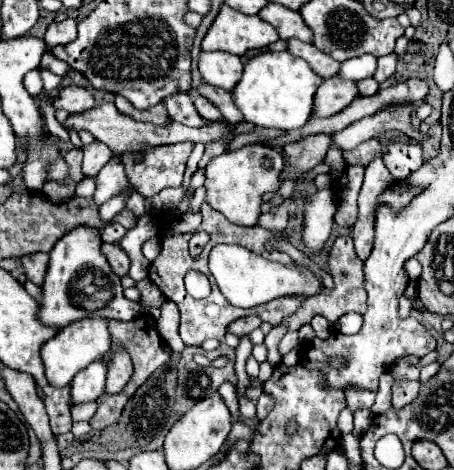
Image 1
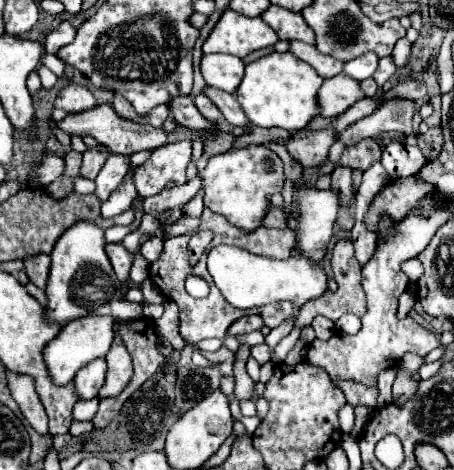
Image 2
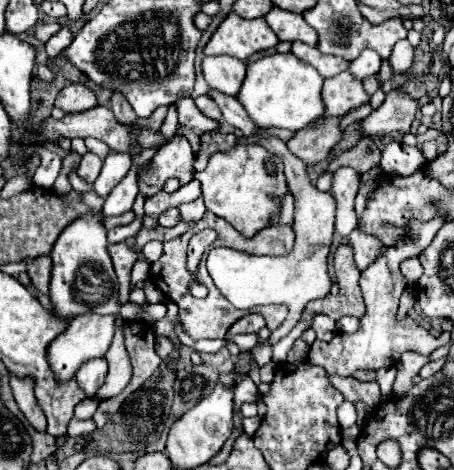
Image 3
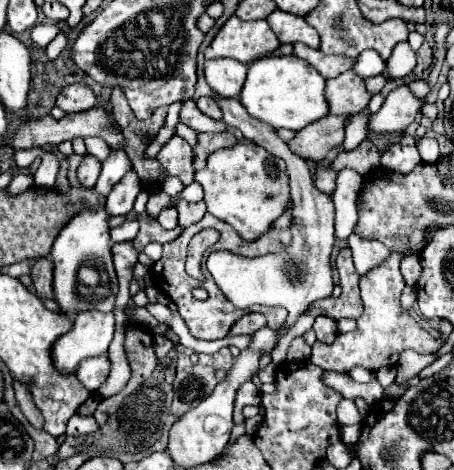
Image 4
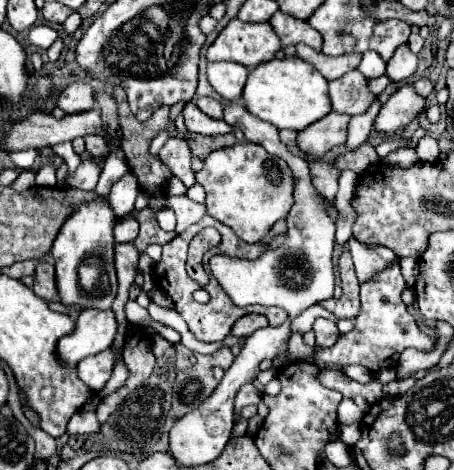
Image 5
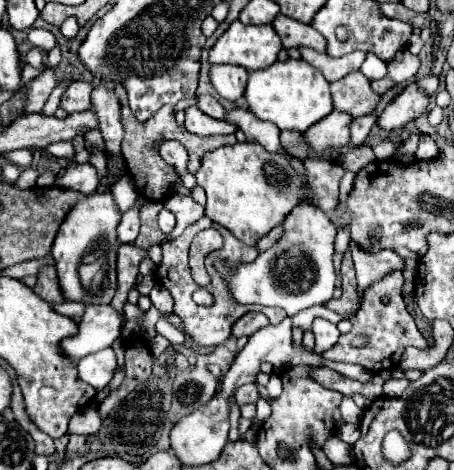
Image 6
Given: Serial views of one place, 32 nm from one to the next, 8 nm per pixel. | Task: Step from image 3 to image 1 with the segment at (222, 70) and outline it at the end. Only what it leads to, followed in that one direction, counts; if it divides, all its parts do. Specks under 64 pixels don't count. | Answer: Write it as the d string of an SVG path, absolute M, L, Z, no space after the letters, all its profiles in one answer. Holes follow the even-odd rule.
M200 52L198 70L208 84L232 90L242 76L242 60L230 52Z

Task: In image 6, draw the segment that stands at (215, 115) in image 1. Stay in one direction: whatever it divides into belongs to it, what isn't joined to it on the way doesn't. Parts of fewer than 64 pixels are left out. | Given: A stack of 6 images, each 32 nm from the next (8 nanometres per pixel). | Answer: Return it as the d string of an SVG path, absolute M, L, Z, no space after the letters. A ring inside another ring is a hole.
M204 94L204 96L198 96L198 104L196 104L204 114L208 114L210 118L216 118L216 120L224 120L224 114L226 114L226 110L222 108L222 104L216 100L216 98L212 98L212 96L208 96L208 94Z

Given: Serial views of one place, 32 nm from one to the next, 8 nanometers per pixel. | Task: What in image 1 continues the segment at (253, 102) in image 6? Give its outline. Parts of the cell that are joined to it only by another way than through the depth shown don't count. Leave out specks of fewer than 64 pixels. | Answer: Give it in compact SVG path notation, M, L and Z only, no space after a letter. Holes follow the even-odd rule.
M286 50L262 52L252 56L244 64L242 78L232 90L232 98L246 122L252 122L262 128L294 130L294 128L302 128L308 122L312 112L312 98L320 84L322 78L312 72L306 60L296 58Z

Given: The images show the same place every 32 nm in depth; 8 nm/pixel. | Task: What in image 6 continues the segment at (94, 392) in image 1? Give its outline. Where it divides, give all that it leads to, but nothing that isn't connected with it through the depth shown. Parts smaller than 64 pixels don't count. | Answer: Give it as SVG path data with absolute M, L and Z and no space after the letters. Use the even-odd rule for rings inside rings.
M112 348L100 350L96 354L82 358L76 368L78 368L80 380L90 384L94 390L102 390L110 382L116 370L116 354Z

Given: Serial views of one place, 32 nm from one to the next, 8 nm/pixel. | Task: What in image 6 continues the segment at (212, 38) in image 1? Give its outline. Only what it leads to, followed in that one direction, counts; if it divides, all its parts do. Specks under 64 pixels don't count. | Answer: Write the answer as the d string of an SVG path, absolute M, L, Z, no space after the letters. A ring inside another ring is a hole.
M234 20L210 48L208 60L212 64L238 64L246 70L256 70L270 66L280 48L280 38L270 24L252 26Z

